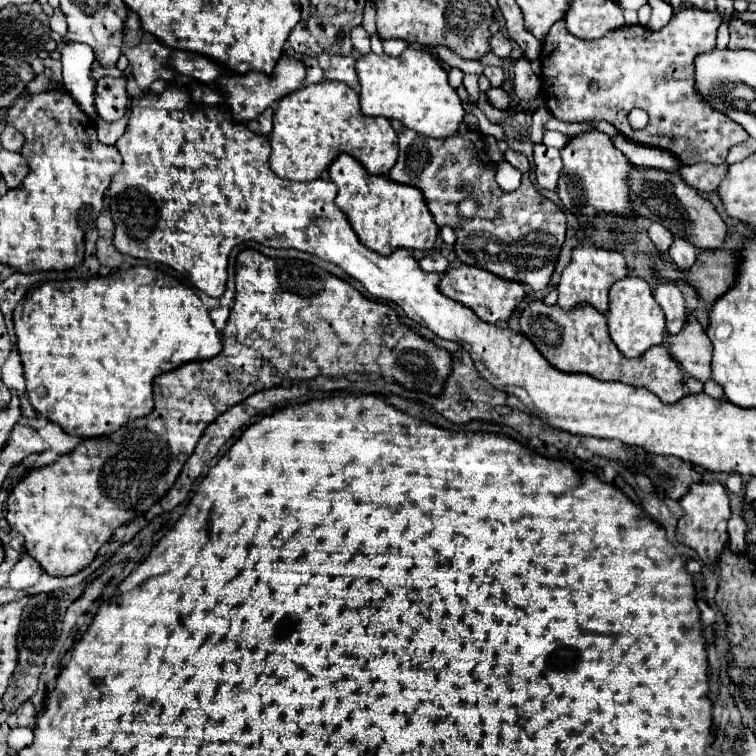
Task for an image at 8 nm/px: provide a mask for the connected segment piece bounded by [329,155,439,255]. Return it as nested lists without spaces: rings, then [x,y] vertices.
[[[339,155],[329,167],[329,177],[339,189],[335,199],[337,207],[347,215],[365,247],[379,255],[391,255],[397,247],[419,251],[429,251],[433,247],[439,227],[433,223],[433,215],[429,213],[419,189],[393,183],[383,175],[369,175],[351,155]]]

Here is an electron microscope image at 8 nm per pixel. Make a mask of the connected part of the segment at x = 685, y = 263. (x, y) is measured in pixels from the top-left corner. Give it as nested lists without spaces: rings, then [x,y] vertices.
[[[675,239],[673,247],[669,249],[669,257],[675,261],[675,265],[681,271],[687,271],[693,267],[693,263],[697,259],[697,249],[685,239]]]

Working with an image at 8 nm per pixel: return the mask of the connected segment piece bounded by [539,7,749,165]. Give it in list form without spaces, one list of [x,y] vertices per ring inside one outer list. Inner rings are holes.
[[[685,7],[673,15],[673,19],[661,29],[651,31],[641,25],[625,25],[613,35],[597,41],[585,41],[571,35],[565,27],[565,21],[555,23],[553,31],[549,31],[547,39],[543,41],[541,49],[541,95],[545,99],[547,109],[555,115],[555,119],[565,123],[579,123],[579,121],[609,121],[625,139],[647,145],[659,147],[671,153],[681,165],[695,165],[701,161],[721,165],[725,163],[727,151],[745,141],[749,135],[729,117],[713,111],[703,99],[697,99],[693,91],[693,59],[697,53],[705,53],[715,49],[717,29],[721,25],[721,17],[717,11],[703,11],[697,7]],[[591,83],[597,83],[597,91],[591,91]],[[641,107],[649,115],[649,123],[643,129],[631,129],[629,125],[629,111]]]

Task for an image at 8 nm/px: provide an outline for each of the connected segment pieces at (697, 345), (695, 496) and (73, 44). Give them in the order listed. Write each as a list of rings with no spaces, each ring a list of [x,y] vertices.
[[[687,313],[685,327],[677,335],[669,335],[669,355],[675,359],[691,377],[707,381],[711,377],[711,353],[713,345],[697,321],[695,313]]]
[[[695,483],[689,493],[679,499],[679,505],[683,509],[683,517],[677,523],[677,541],[691,547],[703,565],[715,565],[727,545],[727,521],[731,517],[725,487],[721,483]]]
[[[65,41],[61,49],[61,63],[63,63],[63,85],[73,95],[81,111],[89,115],[91,119],[97,117],[93,107],[93,85],[91,79],[91,63],[93,63],[93,51],[85,43],[77,41]]]

